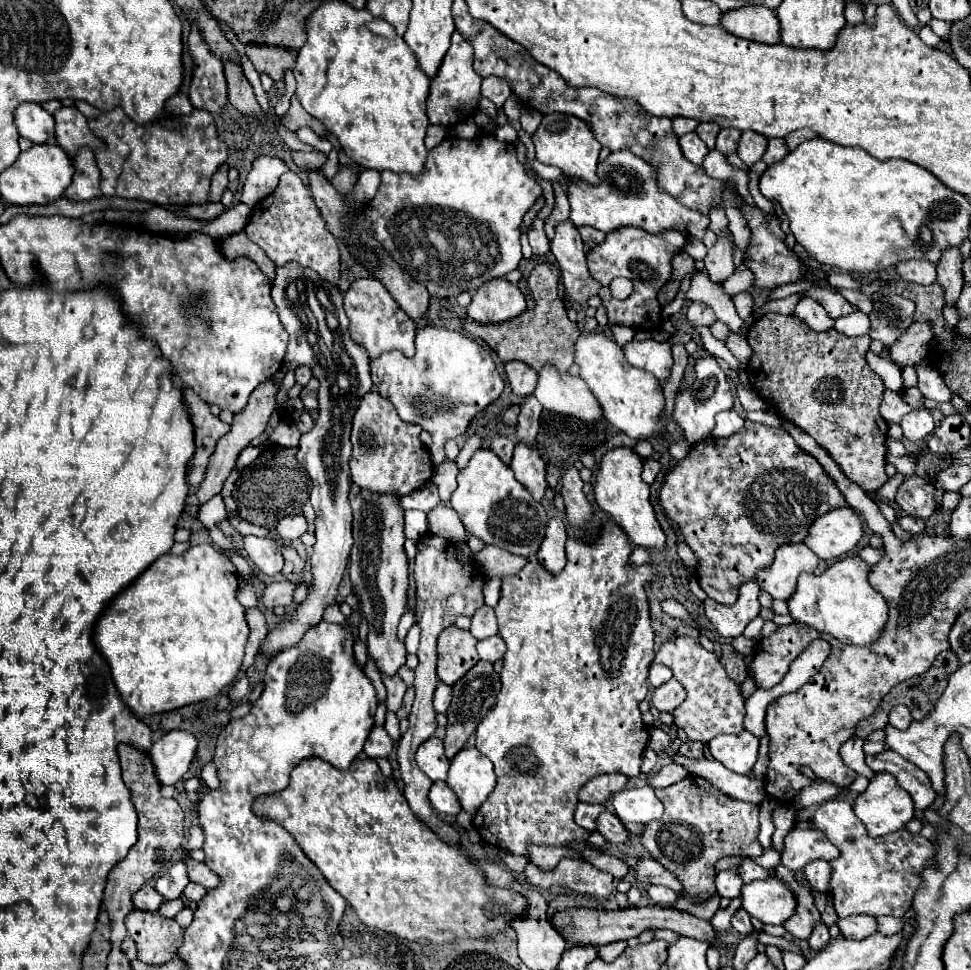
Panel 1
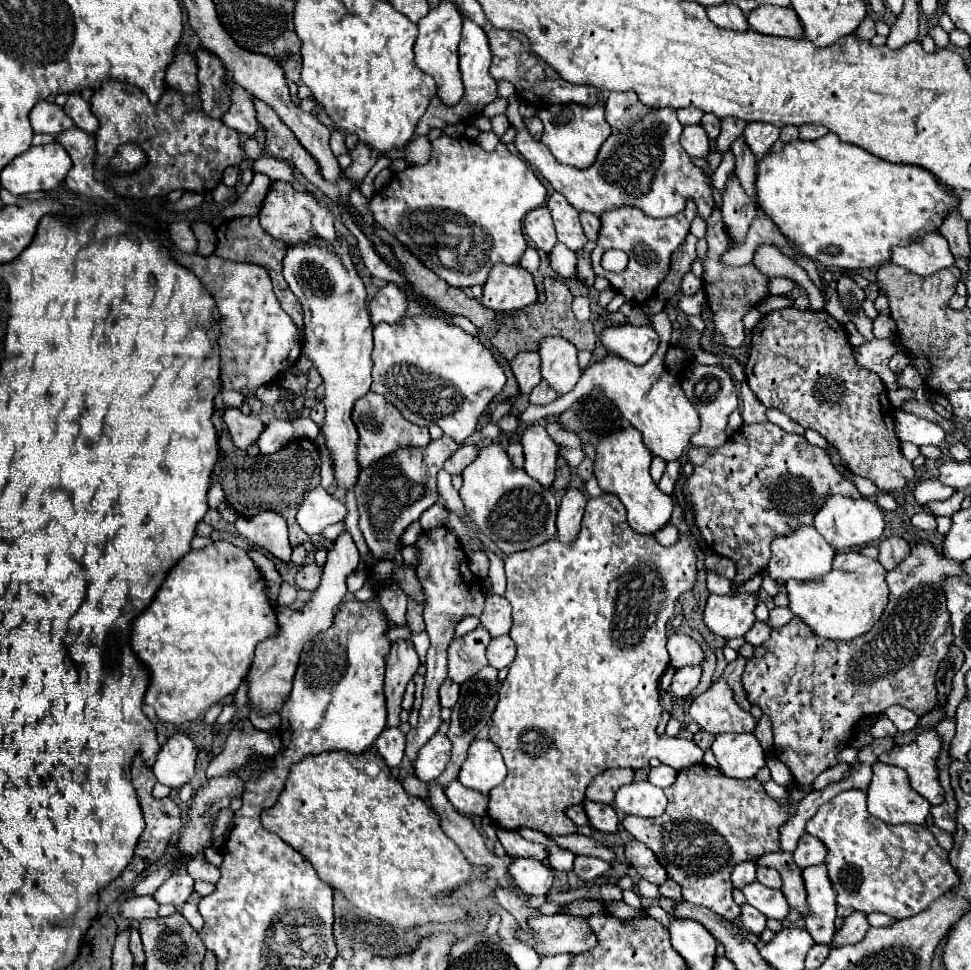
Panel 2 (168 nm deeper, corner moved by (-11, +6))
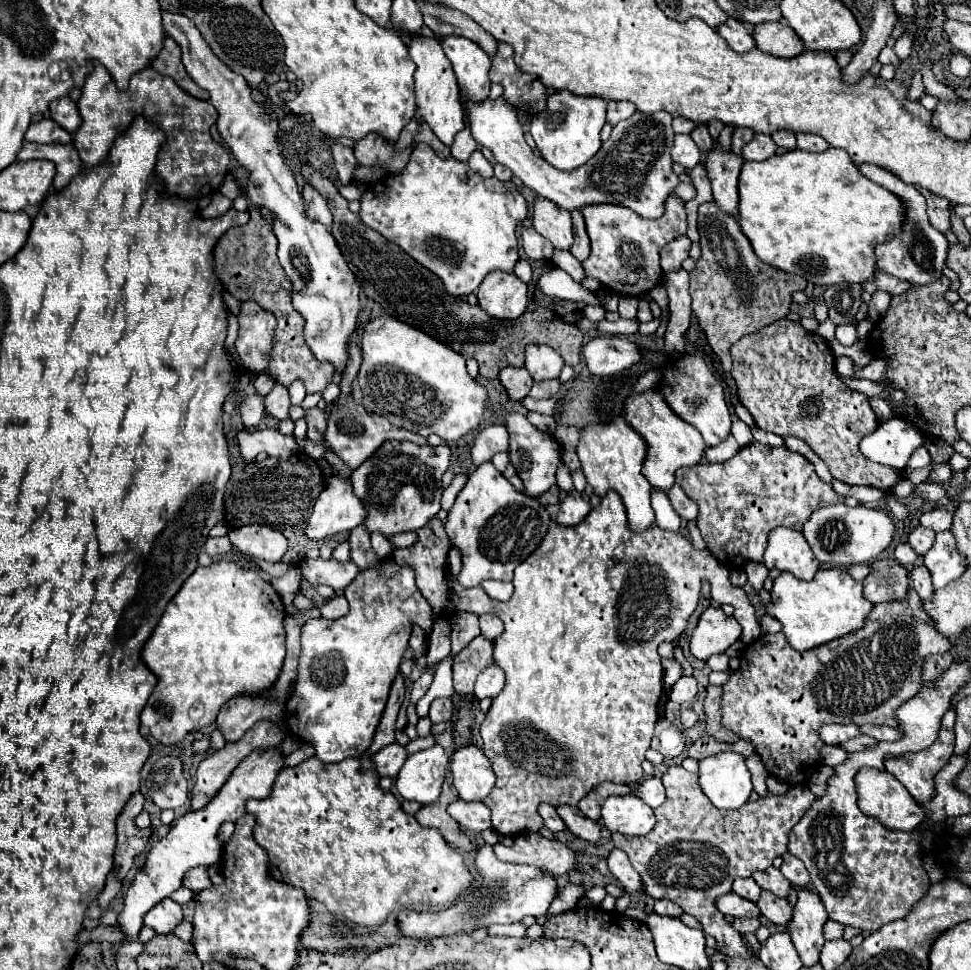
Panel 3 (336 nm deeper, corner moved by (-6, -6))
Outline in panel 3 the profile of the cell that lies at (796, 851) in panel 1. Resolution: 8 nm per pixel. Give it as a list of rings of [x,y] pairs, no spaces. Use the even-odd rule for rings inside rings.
[[[790,853],[784,855],[784,863],[780,867],[780,871],[784,873],[784,877],[796,885],[796,887],[806,887],[810,883],[810,873],[808,869],[802,865],[802,861],[798,857],[792,857]]]

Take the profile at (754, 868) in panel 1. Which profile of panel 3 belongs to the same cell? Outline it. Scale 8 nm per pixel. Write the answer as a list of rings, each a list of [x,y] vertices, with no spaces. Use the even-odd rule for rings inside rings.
[[[762,889],[760,893],[760,899],[758,899],[758,907],[762,911],[764,917],[768,917],[772,923],[776,925],[786,925],[790,921],[790,915],[792,915],[792,907],[788,905],[786,899],[780,899],[776,897],[774,893]]]

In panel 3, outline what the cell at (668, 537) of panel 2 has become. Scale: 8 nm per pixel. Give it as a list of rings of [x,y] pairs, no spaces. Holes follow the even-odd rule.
[[[654,489],[652,491],[652,507],[656,511],[656,525],[664,531],[672,531],[672,533],[678,533],[680,529],[680,517],[674,513],[668,497],[664,491],[660,489]]]

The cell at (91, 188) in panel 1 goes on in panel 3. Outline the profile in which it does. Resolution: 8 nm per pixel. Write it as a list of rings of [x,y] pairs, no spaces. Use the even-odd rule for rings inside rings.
[[[24,143],[22,153],[18,153],[18,159],[48,159],[56,163],[56,177],[54,177],[54,189],[62,191],[72,177],[76,177],[82,171],[82,161],[78,157],[78,151],[72,143],[52,143],[52,145],[36,145],[36,143]]]

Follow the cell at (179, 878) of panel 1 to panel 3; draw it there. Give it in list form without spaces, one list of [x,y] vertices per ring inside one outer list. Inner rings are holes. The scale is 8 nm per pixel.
[[[170,897],[154,905],[154,909],[150,909],[150,913],[146,913],[144,917],[144,925],[152,927],[156,933],[172,933],[180,925],[180,921],[182,921],[182,907]]]

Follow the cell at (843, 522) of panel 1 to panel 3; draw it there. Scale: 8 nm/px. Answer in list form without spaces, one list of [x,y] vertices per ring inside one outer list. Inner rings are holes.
[[[844,503],[828,505],[810,515],[802,529],[806,541],[810,543],[816,559],[832,567],[848,567],[856,563],[868,563],[880,557],[880,553],[890,545],[894,535],[892,517],[886,511],[860,507],[846,507]]]

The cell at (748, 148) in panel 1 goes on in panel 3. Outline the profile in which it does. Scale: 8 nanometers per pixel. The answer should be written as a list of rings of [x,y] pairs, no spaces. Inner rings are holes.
[[[756,133],[754,139],[744,145],[742,157],[746,161],[764,161],[764,159],[770,159],[774,155],[774,151],[776,151],[776,143],[772,141],[772,137]]]

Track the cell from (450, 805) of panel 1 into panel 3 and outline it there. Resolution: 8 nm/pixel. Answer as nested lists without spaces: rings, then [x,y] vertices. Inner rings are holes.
[[[458,799],[448,805],[448,813],[460,827],[472,833],[490,829],[490,809],[484,803],[466,803]]]

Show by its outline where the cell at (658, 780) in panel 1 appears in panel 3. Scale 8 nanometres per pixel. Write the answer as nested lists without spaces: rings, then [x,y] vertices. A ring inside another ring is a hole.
[[[658,775],[642,781],[636,789],[636,795],[646,801],[652,809],[656,809],[662,801],[664,801],[664,785],[662,785],[662,779]]]

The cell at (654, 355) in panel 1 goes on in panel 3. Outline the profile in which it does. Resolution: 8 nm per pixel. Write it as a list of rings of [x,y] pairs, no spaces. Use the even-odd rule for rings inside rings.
[[[594,337],[582,349],[584,361],[594,375],[614,375],[642,361],[642,351],[626,337]]]

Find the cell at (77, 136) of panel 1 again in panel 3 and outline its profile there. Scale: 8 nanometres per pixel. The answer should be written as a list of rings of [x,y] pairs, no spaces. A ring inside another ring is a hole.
[[[62,97],[62,99],[52,101],[50,113],[52,113],[52,119],[60,127],[64,127],[68,133],[74,133],[74,129],[78,129],[82,125],[82,117],[78,113],[78,107],[70,97]]]

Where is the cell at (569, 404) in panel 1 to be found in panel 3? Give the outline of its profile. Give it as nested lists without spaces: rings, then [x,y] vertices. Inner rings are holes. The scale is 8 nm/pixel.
[[[528,345],[524,367],[530,371],[534,381],[550,381],[560,377],[564,361],[548,345]]]

